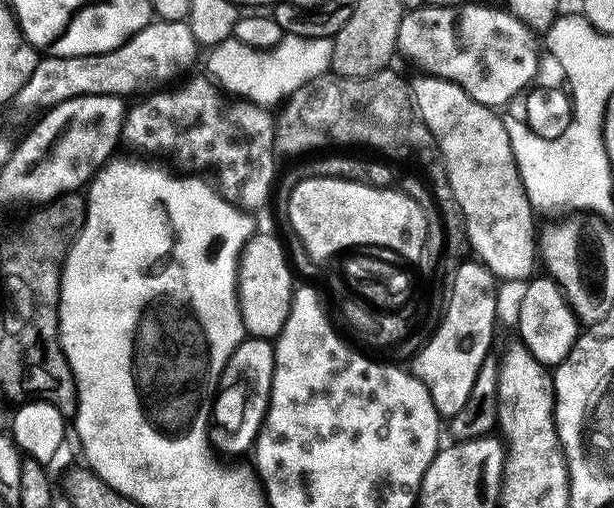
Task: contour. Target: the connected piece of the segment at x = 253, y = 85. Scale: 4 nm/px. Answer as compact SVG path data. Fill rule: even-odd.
M285 35L277 47L270 51L258 51L235 37L222 41L214 48L216 55L212 67L216 70L215 78L219 86L232 95L241 95L241 100L251 101L256 105L283 104L302 85L314 77L325 74L332 66L334 45L331 39L311 39Z

